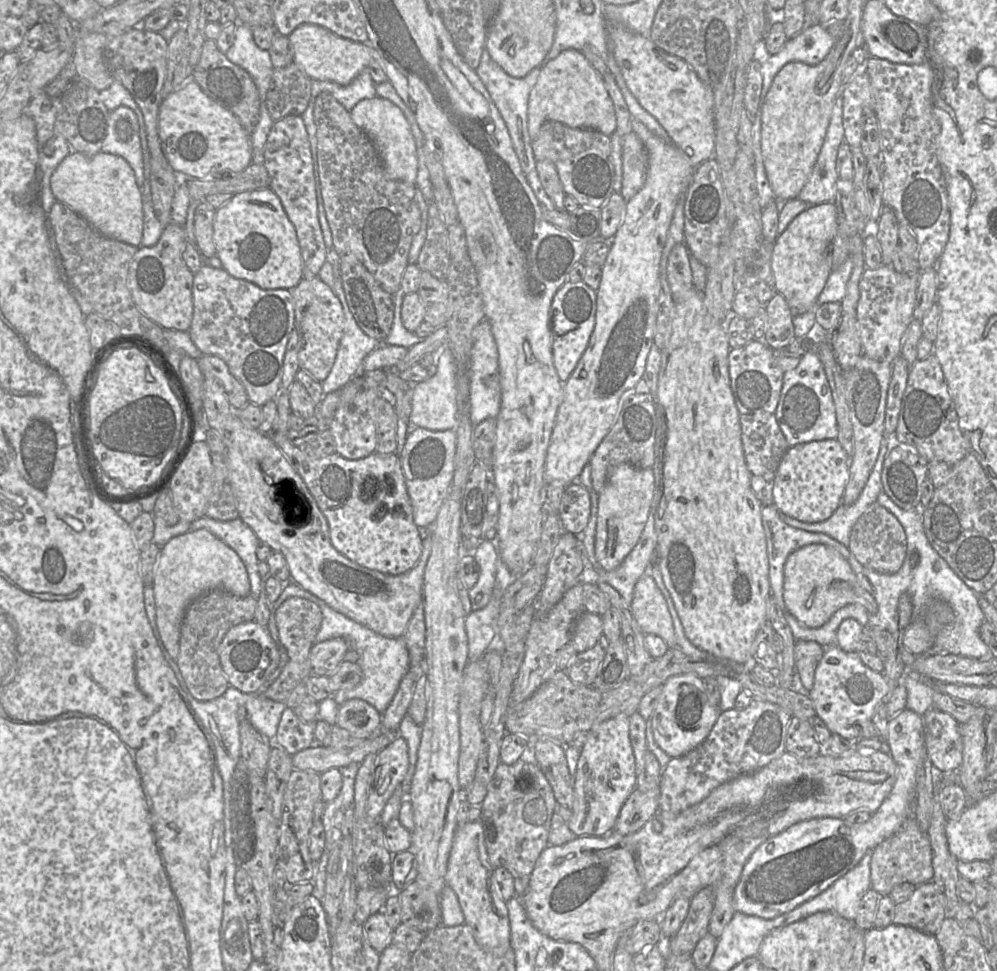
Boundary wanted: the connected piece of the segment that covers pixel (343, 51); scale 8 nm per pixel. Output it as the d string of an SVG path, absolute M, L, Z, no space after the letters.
M315 24L299 25L288 38L294 50L293 62L300 66L312 80L348 85L363 69L368 67L374 58L374 52L369 43L359 43L342 38Z

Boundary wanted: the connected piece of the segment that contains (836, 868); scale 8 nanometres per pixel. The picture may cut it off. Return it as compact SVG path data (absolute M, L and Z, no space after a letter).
M905 708L891 718L888 723L888 745L891 756L897 765L897 778L890 794L870 819L863 824L852 825L847 823L844 818L813 818L795 823L779 834L768 838L755 849L743 867L733 895L736 912L764 919L774 919L792 911L828 889L836 880L855 867L866 853L872 852L881 842L897 832L909 817L913 817L916 773L925 749L923 716Z

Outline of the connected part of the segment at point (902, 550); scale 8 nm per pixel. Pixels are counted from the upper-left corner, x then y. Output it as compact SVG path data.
M876 501L867 507L852 528L849 549L864 567L882 574L894 574L907 554L906 534L898 519Z

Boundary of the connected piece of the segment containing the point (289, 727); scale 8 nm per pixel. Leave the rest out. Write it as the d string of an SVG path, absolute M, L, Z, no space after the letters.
M286 708L281 716L277 733L276 745L284 748L287 753L294 755L316 744L316 722L301 720L291 708Z

